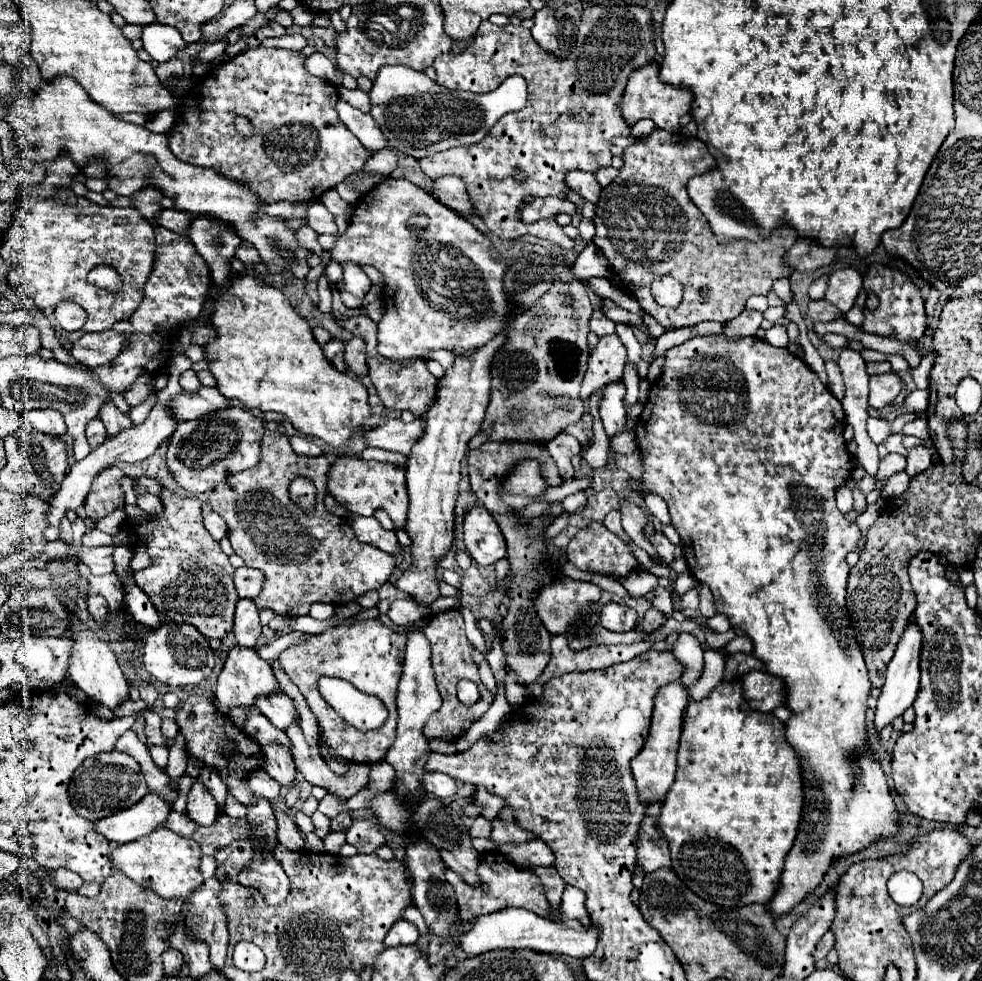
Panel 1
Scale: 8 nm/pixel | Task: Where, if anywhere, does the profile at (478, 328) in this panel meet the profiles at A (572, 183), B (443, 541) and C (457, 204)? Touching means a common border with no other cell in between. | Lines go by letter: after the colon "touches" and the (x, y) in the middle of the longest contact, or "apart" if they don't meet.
A: apart
B: touches (480, 346)
C: touches (446, 206)

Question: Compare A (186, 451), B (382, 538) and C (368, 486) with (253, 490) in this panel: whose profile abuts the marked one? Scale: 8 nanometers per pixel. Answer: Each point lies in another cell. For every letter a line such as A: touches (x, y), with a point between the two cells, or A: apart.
A: touches (241, 470)
B: touches (366, 542)
C: touches (326, 478)

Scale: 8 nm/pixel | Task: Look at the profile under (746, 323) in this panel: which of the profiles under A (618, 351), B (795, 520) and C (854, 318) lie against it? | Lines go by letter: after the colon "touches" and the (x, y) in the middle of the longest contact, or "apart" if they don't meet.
A: apart
B: touches (736, 339)
C: apart

